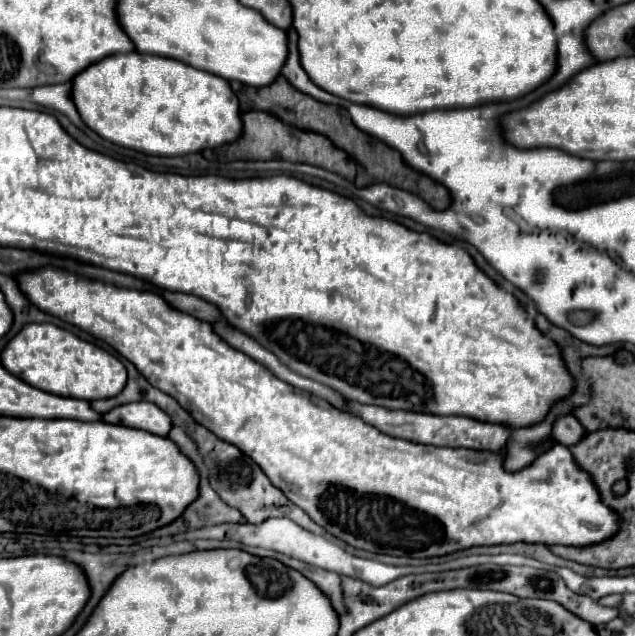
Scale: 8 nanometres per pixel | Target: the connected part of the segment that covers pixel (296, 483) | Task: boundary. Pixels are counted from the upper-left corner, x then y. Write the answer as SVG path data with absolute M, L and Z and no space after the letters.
M46 267L46 271L38 271L38 275L22 275L22 279L18 279L18 285L22 287L22 293L30 299L30 303L34 303L40 311L46 311L48 315L54 315L54 317L58 317L66 323L76 325L78 329L88 331L92 337L106 341L112 349L116 349L120 355L124 355L128 361L132 361L136 365L136 369L146 377L148 383L152 383L160 391L166 391L168 395L172 395L200 425L204 425L216 437L236 445L242 453L252 457L262 467L262 471L270 477L270 481L280 491L284 491L284 495L294 505L298 505L302 511L306 511L312 521L316 521L330 535L346 541L348 545L352 545L356 549L364 549L364 551L372 551L372 553L408 555L408 557L426 559L426 557L440 557L440 555L448 555L448 553L456 553L456 551L470 549L470 547L480 547L480 545L510 545L510 543L518 543L518 541L542 543L542 545L590 547L592 543L602 543L602 539L610 539L610 535L614 535L614 531L618 531L618 515L614 515L614 511L610 511L610 507L606 507L602 503L602 499L598 495L598 489L594 487L594 481L590 479L590 475L586 475L574 463L570 451L568 449L562 449L562 451L554 449L554 447L562 447L558 443L548 445L546 451L538 453L538 457L528 467L524 467L516 473L508 473L508 471L504 471L504 457L502 455L498 457L496 453L490 453L490 451L446 449L446 447L434 447L434 445L420 445L420 443L412 443L412 441L406 441L406 439L402 441L402 439L384 435L382 431L364 423L356 415L338 411L328 401L324 401L324 399L320 399L312 393L290 387L286 381L272 375L272 371L266 371L266 367L262 367L262 363L254 363L254 359L250 359L248 355L242 355L242 351L238 351L238 349L230 347L226 341L222 341L206 321L198 321L192 315L186 315L186 313L170 307L160 295L154 295L154 293L148 293L148 291L130 291L126 287L110 287L110 283L94 283L94 279L78 279L78 275L66 275L66 271L54 271L54 267Z

